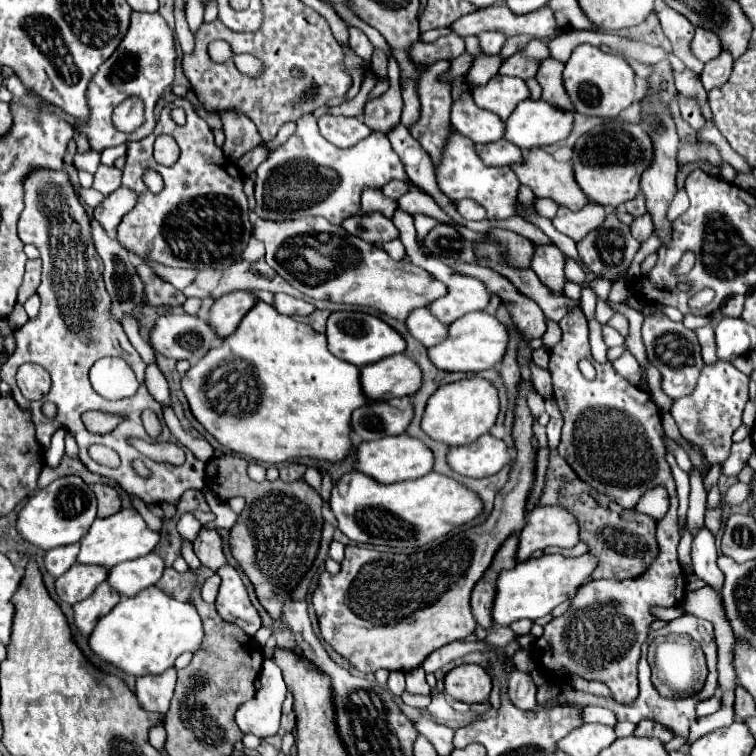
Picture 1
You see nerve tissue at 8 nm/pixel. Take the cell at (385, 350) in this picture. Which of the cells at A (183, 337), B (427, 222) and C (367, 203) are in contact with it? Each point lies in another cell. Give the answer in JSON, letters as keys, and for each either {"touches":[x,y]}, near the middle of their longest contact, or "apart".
{"A":"apart","B":"apart","C":"apart"}

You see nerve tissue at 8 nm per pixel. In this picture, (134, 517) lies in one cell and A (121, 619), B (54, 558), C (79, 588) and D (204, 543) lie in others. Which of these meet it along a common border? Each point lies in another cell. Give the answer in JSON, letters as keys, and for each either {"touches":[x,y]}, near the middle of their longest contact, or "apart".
{"A":"apart","B":{"touches":[78,552]},"C":{"touches":[93,564]},"D":"apart"}

